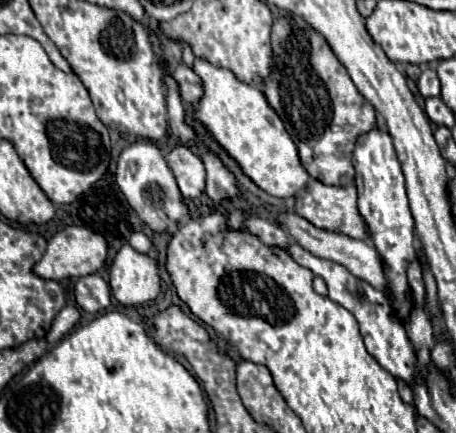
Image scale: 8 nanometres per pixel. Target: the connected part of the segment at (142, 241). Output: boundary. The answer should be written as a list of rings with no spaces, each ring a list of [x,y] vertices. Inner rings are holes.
[[[135,232],[135,234],[131,234],[129,244],[131,244],[137,252],[141,252],[141,254],[147,254],[147,252],[151,250],[151,240],[149,240],[143,232]]]

